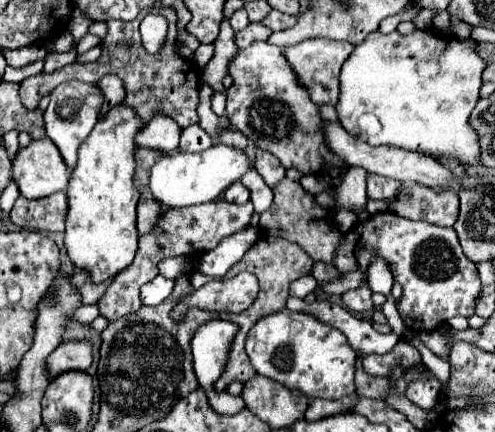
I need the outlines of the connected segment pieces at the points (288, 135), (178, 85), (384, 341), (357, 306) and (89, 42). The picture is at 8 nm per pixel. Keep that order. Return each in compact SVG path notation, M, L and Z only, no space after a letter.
M253 41L247 49L237 49L229 63L229 75L233 77L231 89L227 89L227 117L231 125L247 135L259 149L273 153L285 169L299 169L305 175L317 173L323 165L343 165L333 155L321 135L321 115L317 105L309 99L307 91L299 87L291 67L283 59L283 51L267 41Z
M111 19L111 21L107 21L107 37L103 39L101 57L97 61L85 63L85 65L67 65L51 75L39 73L39 75L27 77L25 81L21 81L21 89L19 89L23 105L27 109L37 109L39 99L43 95L51 93L59 83L79 79L79 81L97 85L97 81L103 75L115 73L123 81L125 93L127 93L123 105L131 107L141 119L151 119L153 113L163 111L163 113L171 115L181 129L185 129L199 121L197 111L195 111L199 105L199 71L197 71L195 63L181 59L173 51L175 37L177 37L177 29L169 29L167 37L165 37L165 45L157 53L151 55L141 45L141 35L139 29L133 29L133 21L125 23L125 21Z
M289 297L287 303L285 303L285 307L291 309L291 311L311 313L311 315L315 315L319 321L325 321L325 323L333 325L335 329L339 329L339 331L347 337L351 349L353 349L357 355L361 355L361 357L371 355L371 353L375 353L375 355L385 355L385 353L389 353L389 351L395 347L395 343L399 341L399 335L397 335L397 333L393 333L393 331L391 331L391 333L379 333L379 331L373 329L371 321L357 319L357 317L353 317L351 313L347 313L345 309L341 309L341 307L335 305L335 303L325 303L325 301L321 301L321 303L311 303L311 305L307 305L303 299Z
M363 285L363 287L355 289L355 291L347 291L343 295L343 301L353 311L367 311L367 309L371 309L371 291L369 291L369 285Z
M87 33L87 35L83 35L83 37L79 39L79 43L77 43L77 53L85 53L85 51L89 51L91 47L97 47L99 43L101 43L101 39L99 39L97 35Z

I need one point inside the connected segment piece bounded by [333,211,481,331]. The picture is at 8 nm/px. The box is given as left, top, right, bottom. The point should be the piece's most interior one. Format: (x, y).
(439, 282)

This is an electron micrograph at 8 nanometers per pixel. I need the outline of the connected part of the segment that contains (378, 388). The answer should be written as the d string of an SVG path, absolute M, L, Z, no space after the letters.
M357 357L357 371L355 371L355 385L359 397L387 397L389 383L385 377L371 377L361 369L361 357Z

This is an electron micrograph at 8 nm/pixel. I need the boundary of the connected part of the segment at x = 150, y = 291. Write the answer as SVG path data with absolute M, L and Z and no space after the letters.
M157 275L151 283L143 285L143 291L141 291L141 299L145 305L155 305L155 303L161 303L163 299L167 299L173 291L173 285L175 285L175 279L167 279L163 275Z

